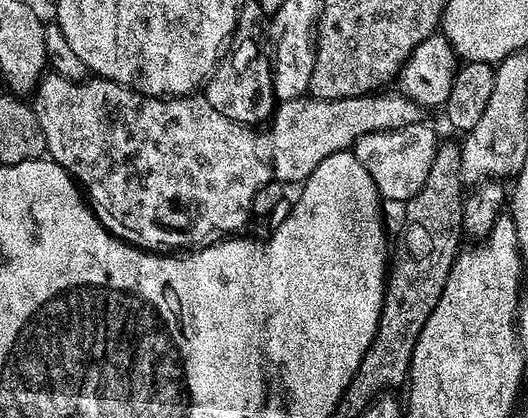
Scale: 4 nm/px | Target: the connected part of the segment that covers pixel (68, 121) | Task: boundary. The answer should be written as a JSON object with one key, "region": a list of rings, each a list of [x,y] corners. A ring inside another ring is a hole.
{"region":[[[49,71],[41,79],[34,95],[31,97],[30,103],[32,109],[36,112],[38,126],[42,126],[42,134],[46,134],[47,155],[56,164],[60,164],[68,171],[72,179],[83,189],[87,199],[90,201],[92,211],[95,212],[96,217],[102,222],[104,228],[108,229],[113,236],[119,236],[121,240],[126,240],[128,243],[137,246],[165,244],[168,247],[165,249],[168,250],[188,250],[193,246],[203,245],[205,241],[215,237],[217,234],[239,233],[236,231],[247,222],[248,218],[250,219],[250,209],[254,202],[255,194],[258,190],[262,190],[271,180],[287,182],[289,185],[291,183],[299,185],[308,179],[308,176],[318,166],[318,162],[330,158],[330,154],[349,151],[366,134],[370,134],[371,132],[385,132],[391,128],[401,128],[402,126],[421,123],[422,116],[420,116],[420,112],[422,113],[422,106],[408,96],[405,96],[403,91],[392,91],[381,90],[375,94],[351,96],[350,98],[342,98],[341,100],[318,100],[311,94],[299,96],[297,100],[281,100],[275,112],[272,113],[270,123],[261,128],[239,124],[230,118],[226,118],[226,114],[218,114],[218,110],[214,110],[214,106],[210,106],[210,102],[203,94],[169,96],[167,98],[141,96],[137,89],[127,88],[126,85],[119,84],[113,80],[103,78],[71,80],[70,78],[59,76],[54,71]]]}

